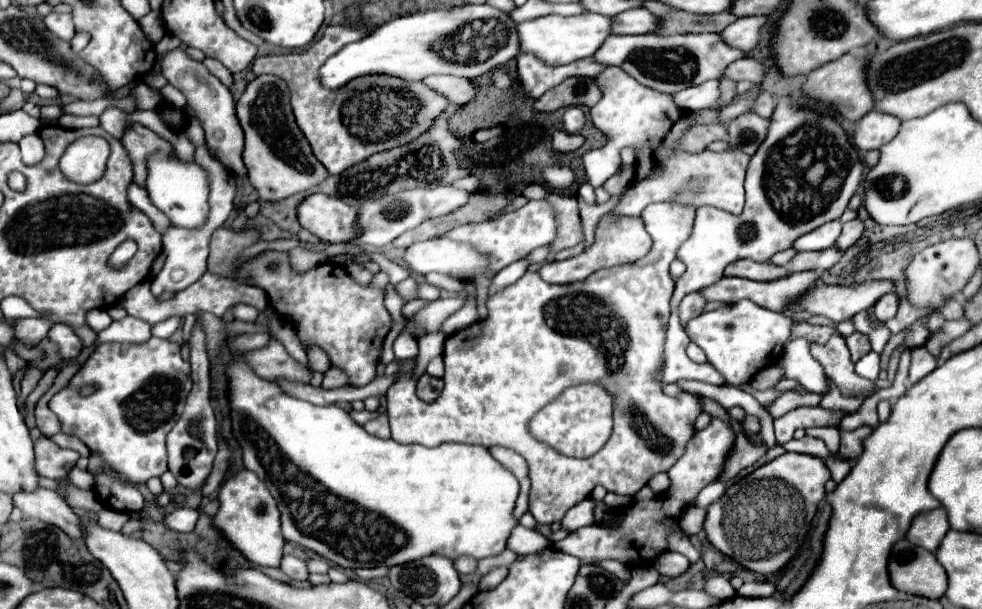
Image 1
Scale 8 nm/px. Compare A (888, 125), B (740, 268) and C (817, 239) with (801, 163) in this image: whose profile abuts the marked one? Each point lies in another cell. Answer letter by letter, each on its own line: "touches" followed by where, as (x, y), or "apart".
A: touches (854, 144)
B: touches (744, 258)
C: touches (813, 230)

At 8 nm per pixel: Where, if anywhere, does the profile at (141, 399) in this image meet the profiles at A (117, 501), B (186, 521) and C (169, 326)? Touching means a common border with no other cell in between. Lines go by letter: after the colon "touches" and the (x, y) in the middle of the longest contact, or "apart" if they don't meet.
A: touches (123, 479)
B: apart
C: touches (161, 338)

